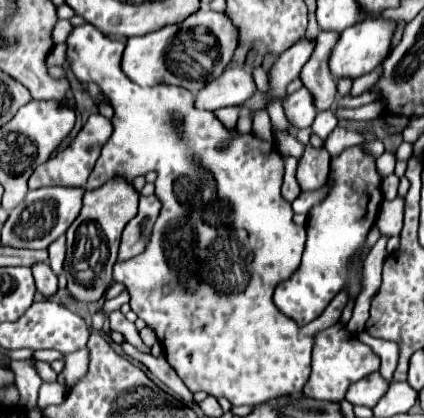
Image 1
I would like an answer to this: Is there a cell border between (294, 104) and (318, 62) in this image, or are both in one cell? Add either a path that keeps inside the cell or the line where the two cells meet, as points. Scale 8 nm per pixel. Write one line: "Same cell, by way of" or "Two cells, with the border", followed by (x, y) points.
Two cells, with the border (303, 87), (307, 88), (308, 92), (310, 92), (310, 94), (312, 95), (312, 98), (314, 99), (314, 106), (316, 107), (317, 112)

